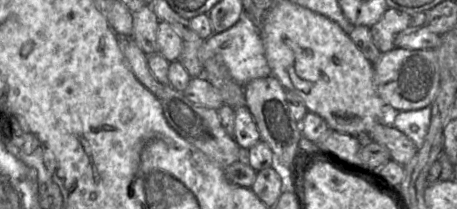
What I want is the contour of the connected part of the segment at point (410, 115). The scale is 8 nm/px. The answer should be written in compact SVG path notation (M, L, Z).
M430 105L416 110L399 111L394 118L393 126L404 133L419 149L424 143L430 117Z

